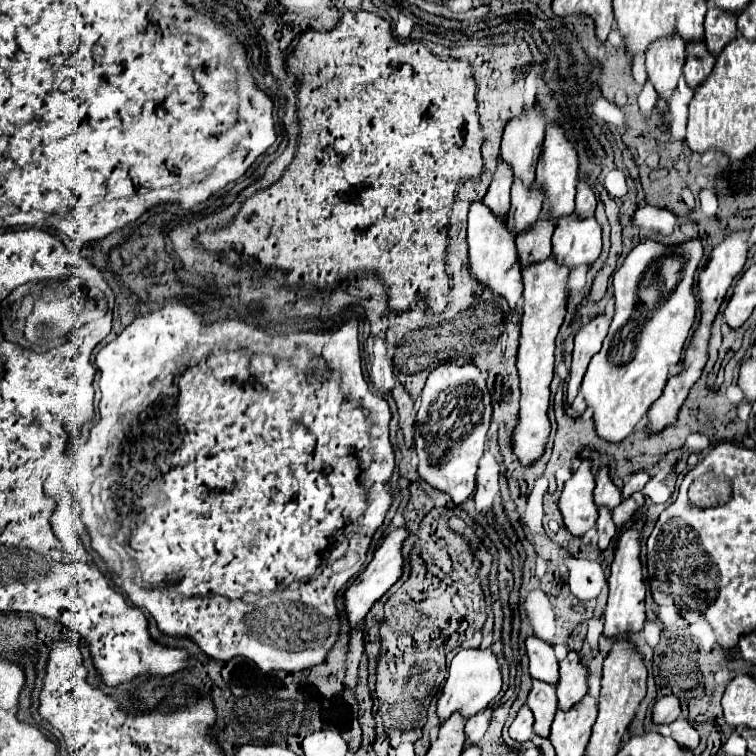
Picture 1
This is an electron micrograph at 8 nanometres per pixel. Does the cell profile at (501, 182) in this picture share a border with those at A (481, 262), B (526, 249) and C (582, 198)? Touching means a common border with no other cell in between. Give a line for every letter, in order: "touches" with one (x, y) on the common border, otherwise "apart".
A: touches (491, 211)
B: apart
C: apart

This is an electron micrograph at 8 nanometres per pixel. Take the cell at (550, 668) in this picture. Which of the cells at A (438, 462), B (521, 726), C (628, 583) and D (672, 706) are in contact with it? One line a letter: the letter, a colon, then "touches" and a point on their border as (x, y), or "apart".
A: apart
B: apart
C: apart
D: apart

